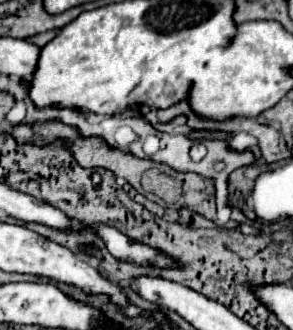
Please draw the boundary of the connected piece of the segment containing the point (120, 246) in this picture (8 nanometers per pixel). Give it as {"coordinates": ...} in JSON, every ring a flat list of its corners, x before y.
{"coordinates":[[94,225,94,227,98,231,98,235,106,241,106,249,118,259,128,259,128,261,134,261,138,265,148,265,148,263,154,263,160,267,174,265,174,261,166,259,160,251,130,241,126,235,122,235,114,227,108,227,108,225]]}

